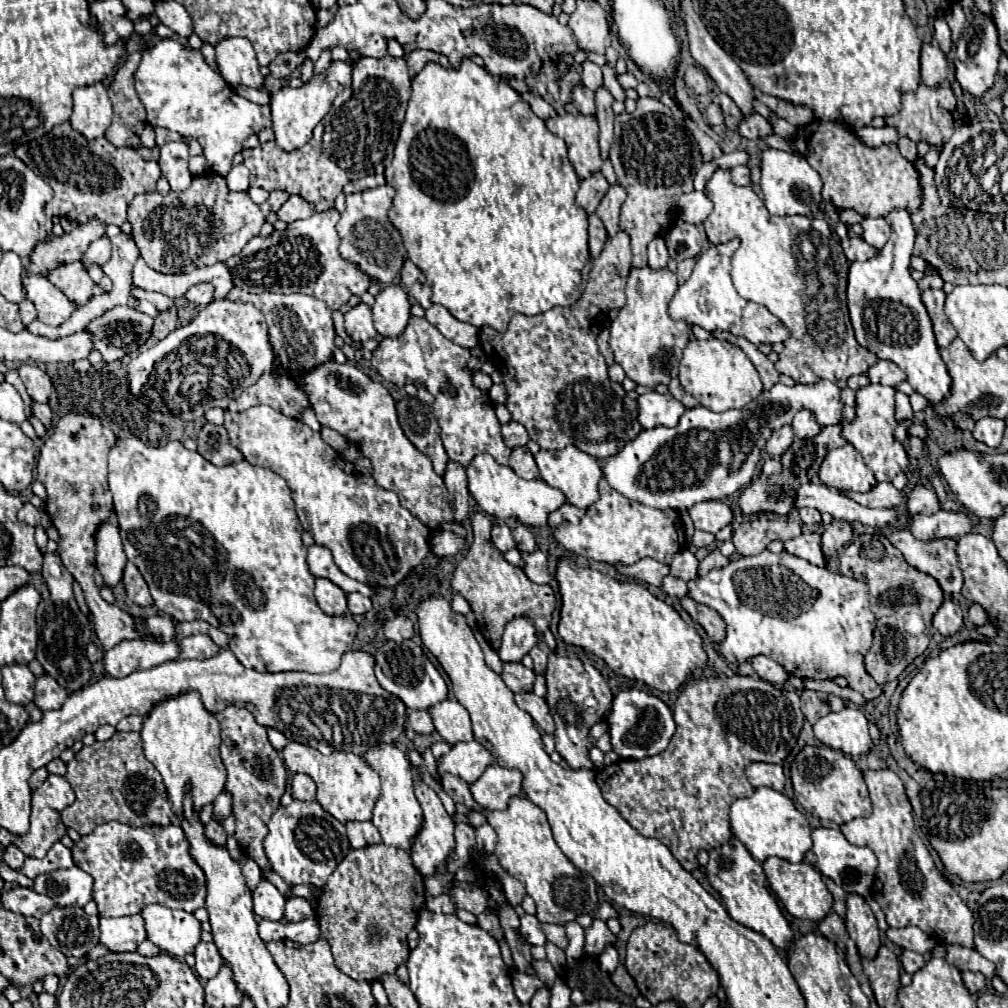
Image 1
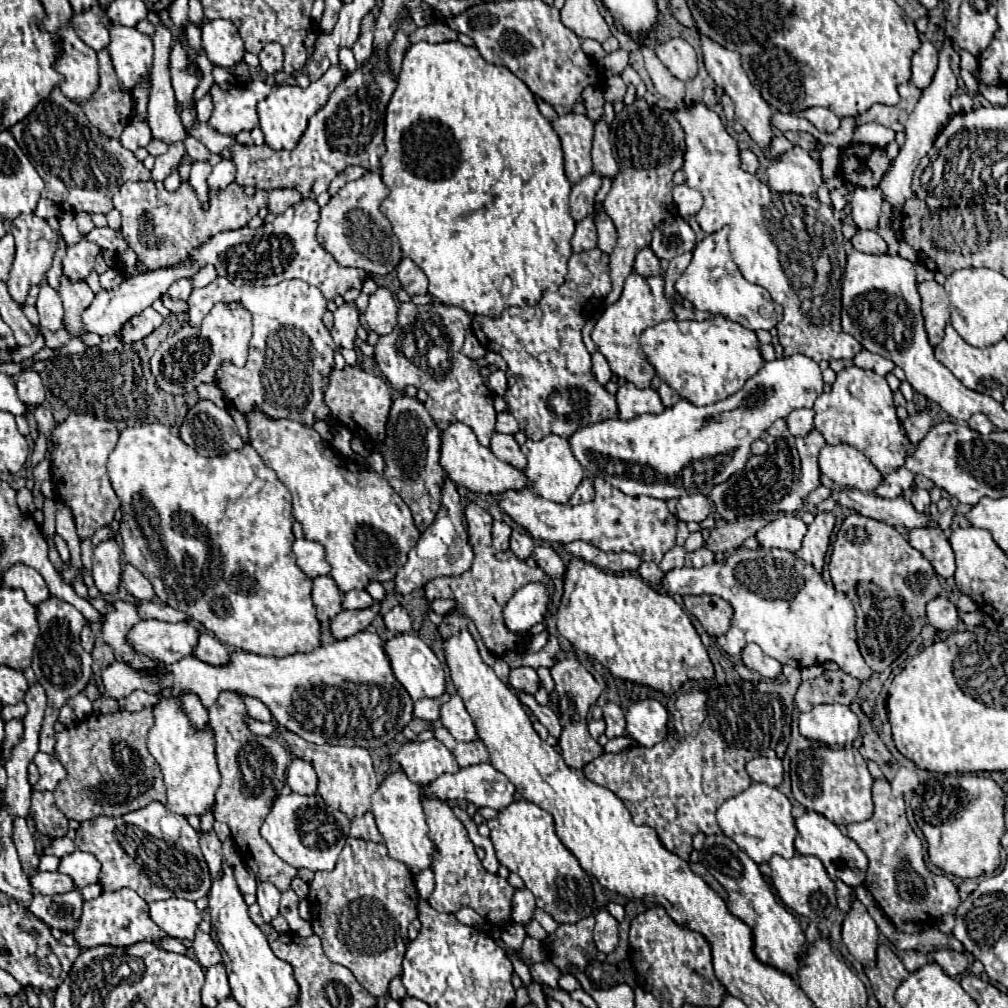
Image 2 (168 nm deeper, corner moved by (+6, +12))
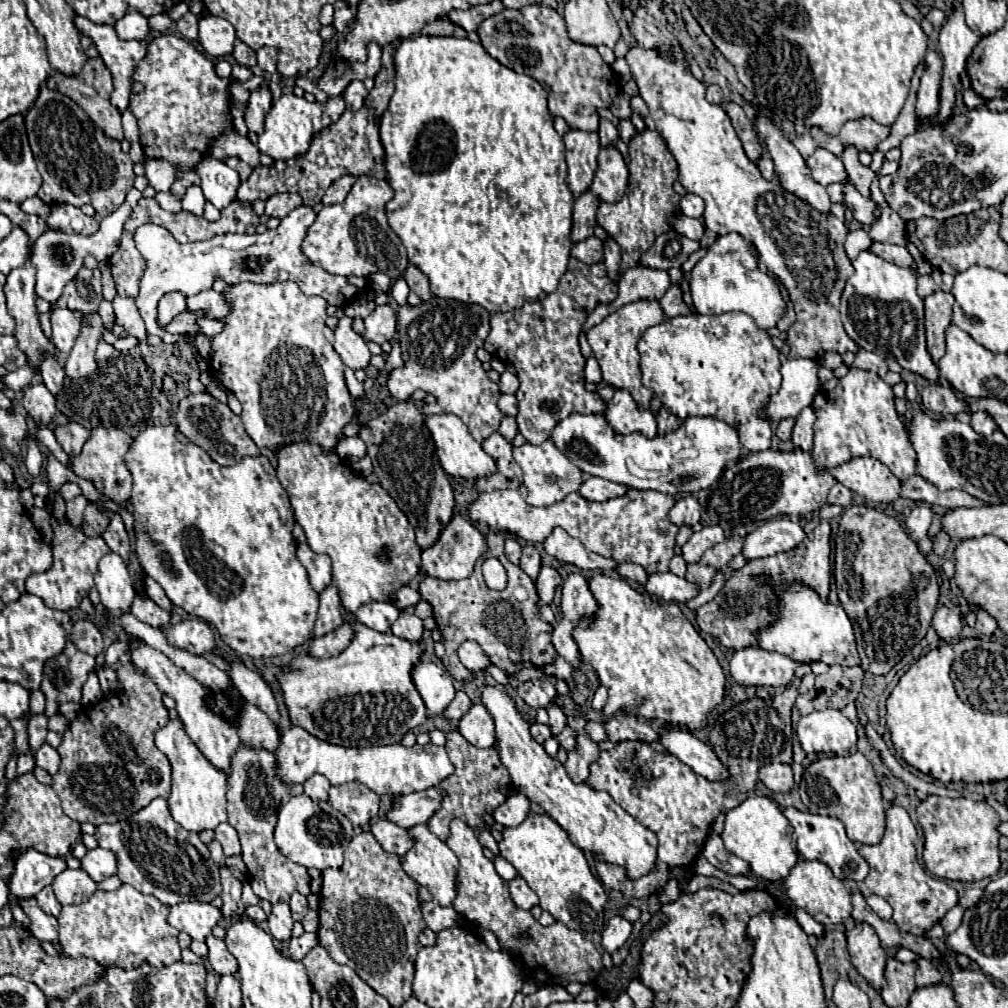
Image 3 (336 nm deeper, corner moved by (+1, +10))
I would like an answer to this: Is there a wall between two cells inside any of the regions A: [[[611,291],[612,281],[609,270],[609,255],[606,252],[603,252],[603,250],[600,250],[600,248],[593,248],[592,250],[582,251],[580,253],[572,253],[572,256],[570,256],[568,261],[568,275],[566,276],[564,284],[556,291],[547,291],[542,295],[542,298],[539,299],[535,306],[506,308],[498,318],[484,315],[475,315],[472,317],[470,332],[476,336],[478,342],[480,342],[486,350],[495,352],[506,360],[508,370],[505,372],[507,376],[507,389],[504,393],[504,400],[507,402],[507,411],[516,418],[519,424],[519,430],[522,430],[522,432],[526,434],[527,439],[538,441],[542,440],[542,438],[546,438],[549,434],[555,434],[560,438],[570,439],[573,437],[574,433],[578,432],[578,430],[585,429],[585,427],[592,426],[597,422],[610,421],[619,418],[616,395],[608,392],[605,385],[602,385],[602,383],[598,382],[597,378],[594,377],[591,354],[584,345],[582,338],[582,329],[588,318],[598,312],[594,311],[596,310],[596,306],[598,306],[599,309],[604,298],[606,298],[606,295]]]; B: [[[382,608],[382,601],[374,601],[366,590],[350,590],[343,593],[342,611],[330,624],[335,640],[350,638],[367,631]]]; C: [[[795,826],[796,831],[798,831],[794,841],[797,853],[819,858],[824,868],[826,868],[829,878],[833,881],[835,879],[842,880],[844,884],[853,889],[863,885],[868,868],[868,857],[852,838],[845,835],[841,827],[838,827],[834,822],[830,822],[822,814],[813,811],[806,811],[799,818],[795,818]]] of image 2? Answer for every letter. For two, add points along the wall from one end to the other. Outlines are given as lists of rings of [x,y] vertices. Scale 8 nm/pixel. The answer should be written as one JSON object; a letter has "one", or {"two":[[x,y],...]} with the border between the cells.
{"A":"one","B":{"two":[[375,601],[363,608],[342,609]]},"C":"one"}

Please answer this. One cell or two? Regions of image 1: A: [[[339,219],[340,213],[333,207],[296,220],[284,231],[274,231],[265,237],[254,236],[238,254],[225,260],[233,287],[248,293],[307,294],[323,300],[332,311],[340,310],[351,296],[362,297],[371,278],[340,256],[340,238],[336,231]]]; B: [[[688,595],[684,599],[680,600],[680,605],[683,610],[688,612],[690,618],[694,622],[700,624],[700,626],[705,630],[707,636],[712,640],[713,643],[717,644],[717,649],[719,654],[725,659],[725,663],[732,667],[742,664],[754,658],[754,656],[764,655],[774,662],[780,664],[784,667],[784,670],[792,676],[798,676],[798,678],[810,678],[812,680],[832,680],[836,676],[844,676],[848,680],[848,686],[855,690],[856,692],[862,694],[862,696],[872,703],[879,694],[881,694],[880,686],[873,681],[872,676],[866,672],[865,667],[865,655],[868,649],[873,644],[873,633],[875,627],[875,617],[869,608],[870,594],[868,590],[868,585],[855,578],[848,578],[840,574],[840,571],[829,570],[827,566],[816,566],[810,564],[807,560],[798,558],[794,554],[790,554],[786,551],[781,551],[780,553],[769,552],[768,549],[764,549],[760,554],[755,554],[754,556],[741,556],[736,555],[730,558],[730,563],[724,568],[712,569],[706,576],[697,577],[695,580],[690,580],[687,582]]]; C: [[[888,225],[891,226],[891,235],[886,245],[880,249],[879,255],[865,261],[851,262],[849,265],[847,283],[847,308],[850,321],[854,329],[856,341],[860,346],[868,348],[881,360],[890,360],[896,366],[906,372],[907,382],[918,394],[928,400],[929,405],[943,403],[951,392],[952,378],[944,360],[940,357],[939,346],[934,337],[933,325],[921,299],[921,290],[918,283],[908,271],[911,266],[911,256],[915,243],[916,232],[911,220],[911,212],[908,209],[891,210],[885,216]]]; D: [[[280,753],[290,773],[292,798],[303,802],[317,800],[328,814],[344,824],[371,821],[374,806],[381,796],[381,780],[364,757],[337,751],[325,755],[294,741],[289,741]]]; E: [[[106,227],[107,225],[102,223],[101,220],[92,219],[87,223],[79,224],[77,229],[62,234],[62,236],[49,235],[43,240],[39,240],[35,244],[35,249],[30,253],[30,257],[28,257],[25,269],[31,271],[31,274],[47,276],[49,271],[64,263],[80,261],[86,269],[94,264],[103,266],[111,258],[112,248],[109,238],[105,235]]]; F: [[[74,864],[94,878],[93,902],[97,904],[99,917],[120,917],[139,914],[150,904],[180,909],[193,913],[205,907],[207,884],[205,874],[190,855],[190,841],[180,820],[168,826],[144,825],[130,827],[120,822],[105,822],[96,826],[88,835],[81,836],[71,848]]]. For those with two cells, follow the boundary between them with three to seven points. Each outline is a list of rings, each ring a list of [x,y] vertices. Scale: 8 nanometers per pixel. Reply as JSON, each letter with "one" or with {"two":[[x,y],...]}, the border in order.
{"A":"one","B":{"two":[[687,595],[699,603],[708,605],[722,618],[725,635],[717,645]]},"C":"one","D":{"two":[[290,774],[293,772],[305,773],[316,786],[316,799]]},"E":{"two":[[105,235],[96,238],[83,252],[80,260]]},"F":"one"}

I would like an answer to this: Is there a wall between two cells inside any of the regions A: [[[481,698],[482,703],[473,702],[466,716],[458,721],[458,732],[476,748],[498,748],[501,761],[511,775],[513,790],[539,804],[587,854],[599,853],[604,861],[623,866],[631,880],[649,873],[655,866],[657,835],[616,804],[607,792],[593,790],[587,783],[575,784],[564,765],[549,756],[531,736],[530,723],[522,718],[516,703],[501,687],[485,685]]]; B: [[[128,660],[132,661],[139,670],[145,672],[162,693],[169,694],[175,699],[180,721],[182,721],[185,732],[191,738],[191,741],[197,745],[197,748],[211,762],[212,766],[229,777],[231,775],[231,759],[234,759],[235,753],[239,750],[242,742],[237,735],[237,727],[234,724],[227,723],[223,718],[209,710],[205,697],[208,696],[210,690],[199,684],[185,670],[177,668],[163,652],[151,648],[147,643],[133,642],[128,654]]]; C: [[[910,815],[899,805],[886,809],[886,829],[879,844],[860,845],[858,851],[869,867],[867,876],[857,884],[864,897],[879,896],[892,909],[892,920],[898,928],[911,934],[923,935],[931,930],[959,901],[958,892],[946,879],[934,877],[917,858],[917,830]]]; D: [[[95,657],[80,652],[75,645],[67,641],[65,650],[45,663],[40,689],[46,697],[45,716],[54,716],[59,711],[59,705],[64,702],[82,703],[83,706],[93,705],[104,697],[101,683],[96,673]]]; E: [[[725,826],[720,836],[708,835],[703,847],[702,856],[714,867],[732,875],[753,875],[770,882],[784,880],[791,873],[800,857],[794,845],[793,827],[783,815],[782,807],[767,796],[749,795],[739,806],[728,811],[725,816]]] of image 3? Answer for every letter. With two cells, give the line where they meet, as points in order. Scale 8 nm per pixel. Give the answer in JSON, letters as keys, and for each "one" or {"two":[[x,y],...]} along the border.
{"A":{"two":[[482,702],[494,722],[496,746]]},"B":"one","C":"one","D":{"two":[[95,671],[91,671],[82,684],[82,702]]},"E":{"two":[[720,835],[724,847],[739,857],[747,865],[751,874]]}}

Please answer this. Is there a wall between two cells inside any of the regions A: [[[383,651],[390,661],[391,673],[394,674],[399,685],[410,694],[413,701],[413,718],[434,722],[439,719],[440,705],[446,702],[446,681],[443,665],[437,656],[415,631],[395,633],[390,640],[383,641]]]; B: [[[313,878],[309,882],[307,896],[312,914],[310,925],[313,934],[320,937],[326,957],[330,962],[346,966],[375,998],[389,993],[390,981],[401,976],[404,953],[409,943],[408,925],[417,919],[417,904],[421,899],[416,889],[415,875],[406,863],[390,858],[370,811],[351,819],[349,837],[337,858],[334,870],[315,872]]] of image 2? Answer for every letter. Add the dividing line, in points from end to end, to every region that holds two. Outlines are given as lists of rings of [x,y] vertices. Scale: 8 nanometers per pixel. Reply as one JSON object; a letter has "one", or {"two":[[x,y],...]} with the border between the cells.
{"A":{"two":[[445,695],[421,697],[413,701]]},"B":{"two":[[349,837],[361,837],[366,840],[382,843]]}}

